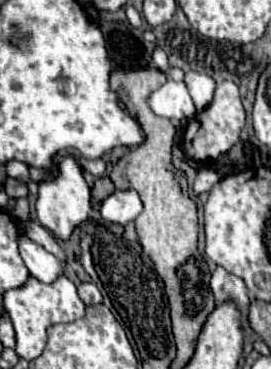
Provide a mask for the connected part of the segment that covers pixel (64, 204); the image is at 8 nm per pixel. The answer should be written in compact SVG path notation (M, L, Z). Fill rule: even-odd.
M67 156L63 158L63 162L59 164L59 172L55 178L49 178L45 182L39 184L39 200L37 200L37 218L39 222L51 230L51 234L55 238L61 238L61 240L69 240L73 230L88 220L91 212L91 190L77 166L77 162Z

